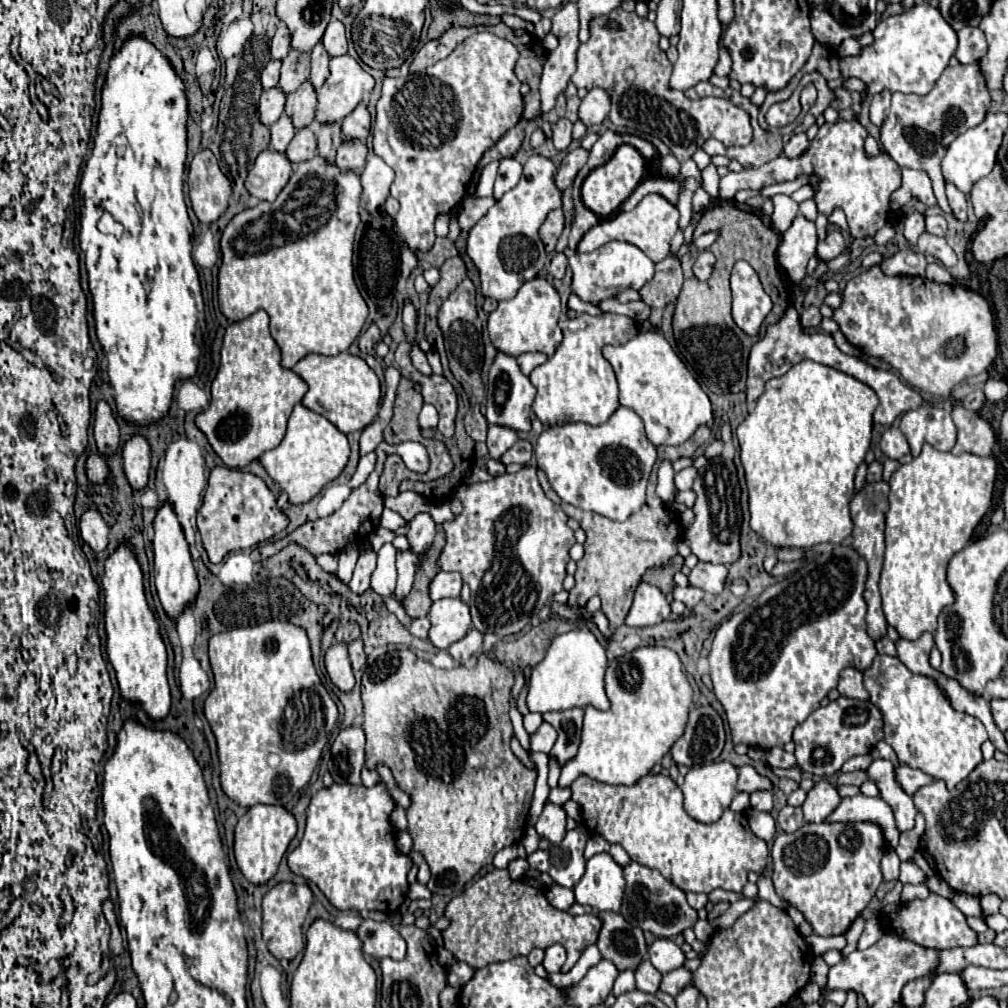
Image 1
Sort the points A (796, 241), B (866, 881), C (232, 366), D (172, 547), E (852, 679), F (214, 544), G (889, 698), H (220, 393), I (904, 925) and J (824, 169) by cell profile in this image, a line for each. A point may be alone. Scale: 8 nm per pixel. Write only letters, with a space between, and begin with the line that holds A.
A
B
C H
D
E
F
G
I
J

